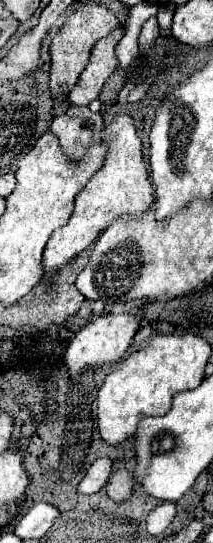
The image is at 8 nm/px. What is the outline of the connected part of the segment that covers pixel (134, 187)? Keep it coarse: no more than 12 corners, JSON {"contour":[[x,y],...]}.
{"contour":[[133,118],[103,130],[107,158],[43,252],[43,274],[155,194]]}

